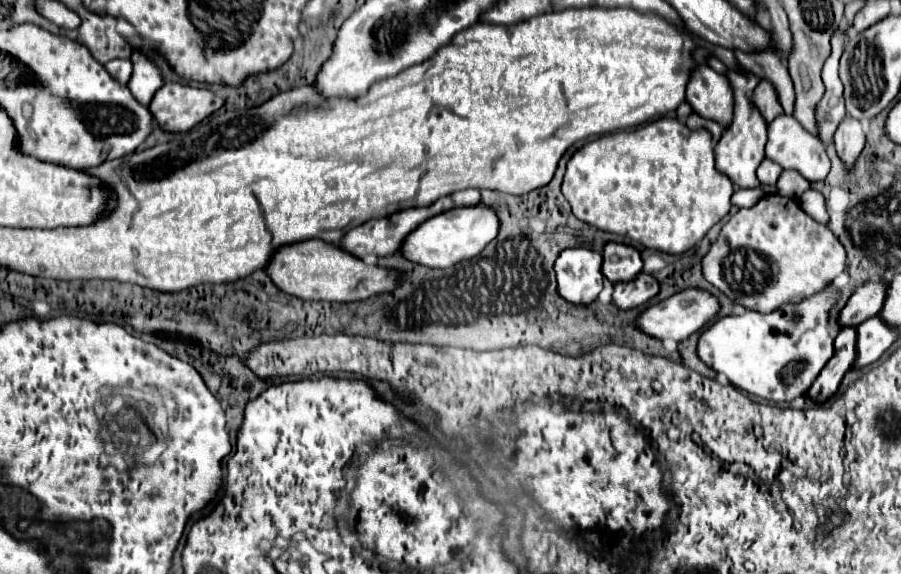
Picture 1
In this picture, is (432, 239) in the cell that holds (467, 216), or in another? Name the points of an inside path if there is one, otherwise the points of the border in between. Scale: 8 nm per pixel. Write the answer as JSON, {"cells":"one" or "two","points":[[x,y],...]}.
{"cells":"one","points":[[453,238]]}

